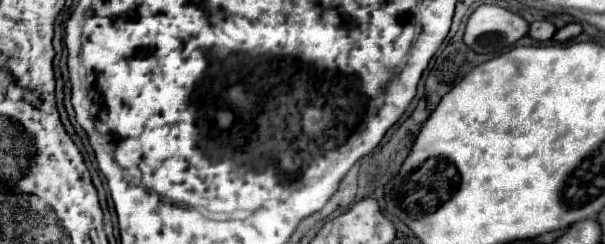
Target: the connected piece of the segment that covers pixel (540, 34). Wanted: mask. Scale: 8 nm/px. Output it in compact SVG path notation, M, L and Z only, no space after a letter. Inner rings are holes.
M540 20L540 22L530 24L530 36L534 40L540 40L540 42L550 40L554 36L554 32L556 32L556 26L552 22L548 22L548 20Z

